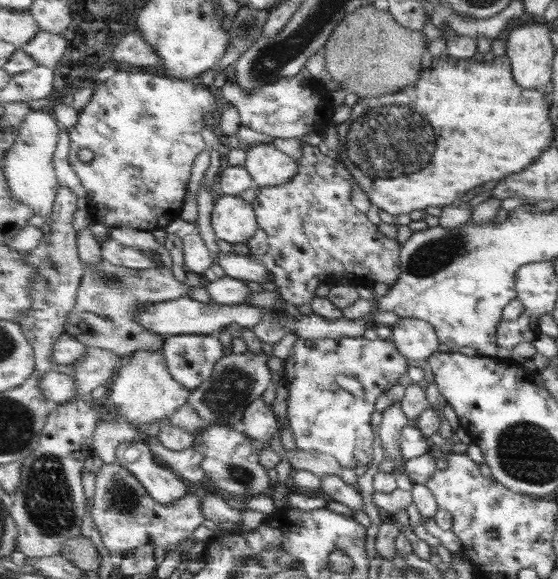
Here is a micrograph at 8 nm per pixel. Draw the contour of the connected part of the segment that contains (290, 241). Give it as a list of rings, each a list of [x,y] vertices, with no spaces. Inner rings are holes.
[[[307,144],[306,146],[301,147],[301,150],[302,156],[297,160],[300,165],[297,175],[294,175],[291,181],[288,181],[283,185],[259,187],[257,189],[256,198],[252,201],[253,209],[256,210],[260,229],[257,229],[255,237],[248,242],[250,256],[265,265],[269,274],[271,274],[271,280],[273,280],[272,283],[275,284],[276,291],[279,293],[279,296],[281,296],[281,304],[291,304],[291,306],[294,306],[295,308],[300,305],[311,305],[311,302],[313,302],[313,299],[316,297],[316,289],[320,287],[321,284],[333,284],[341,281],[341,279],[347,280],[348,284],[352,284],[353,286],[369,286],[375,283],[383,283],[389,287],[395,286],[399,278],[401,278],[402,271],[400,259],[400,253],[402,250],[401,243],[397,243],[395,239],[389,239],[389,237],[382,235],[381,231],[379,231],[379,227],[377,227],[377,225],[373,225],[373,223],[367,219],[367,215],[358,210],[356,205],[353,205],[353,182],[345,174],[340,172],[340,169],[337,166],[338,163],[335,162],[335,159],[328,156],[328,154],[323,155],[318,146]]]

